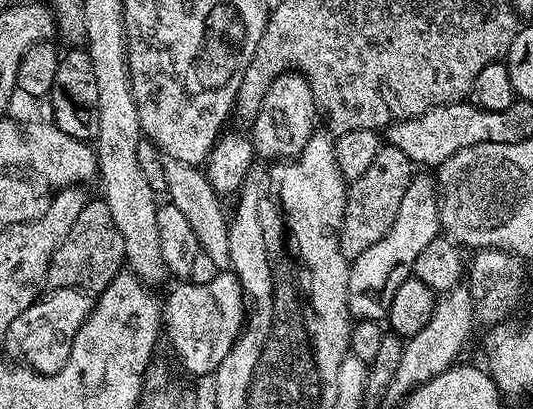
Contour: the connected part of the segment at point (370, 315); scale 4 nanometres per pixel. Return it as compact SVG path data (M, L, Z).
M426 171L415 172L408 183L408 191L404 191L404 199L400 202L400 211L396 215L396 223L364 255L350 261L350 282L348 283L348 307L351 318L358 321L381 322L387 316L397 288L412 277L416 255L432 243L440 235L440 211L438 210L438 182Z

